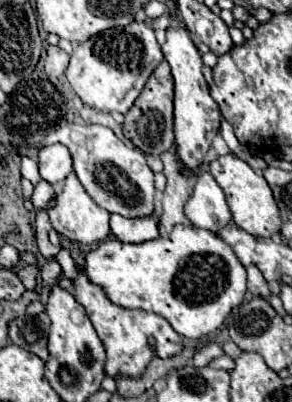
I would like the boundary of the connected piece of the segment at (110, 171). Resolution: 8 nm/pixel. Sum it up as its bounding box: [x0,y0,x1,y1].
[19,123,155,217]

